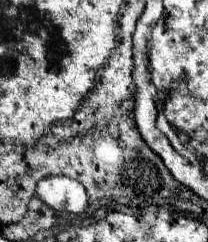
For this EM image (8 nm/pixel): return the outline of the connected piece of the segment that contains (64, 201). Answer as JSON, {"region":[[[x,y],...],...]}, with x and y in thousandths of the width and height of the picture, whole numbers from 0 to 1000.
{"region":[[[308,723],[192,740],[173,764],[173,806],[269,872],[394,880],[423,855],[423,806],[404,798],[404,773],[365,740]]]}

